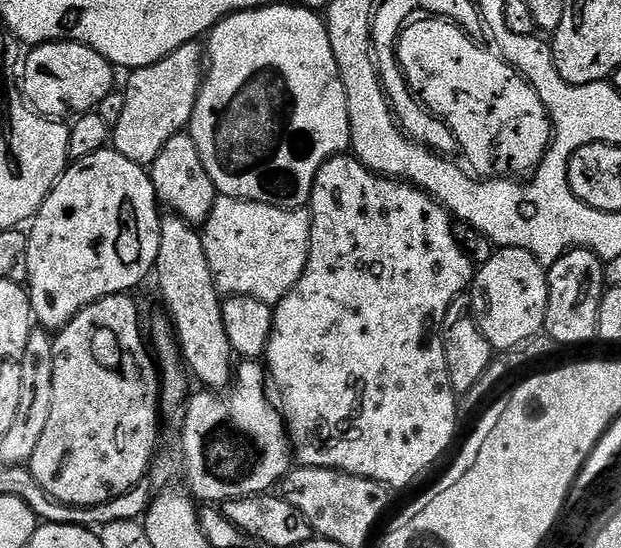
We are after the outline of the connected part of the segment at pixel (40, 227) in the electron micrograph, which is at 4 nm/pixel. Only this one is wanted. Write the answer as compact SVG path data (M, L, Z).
M112 149L70 162L27 231L27 290L34 320L44 330L56 333L97 299L136 292L136 287L148 275L150 278L157 266L161 217L155 185L142 164L127 161Z

